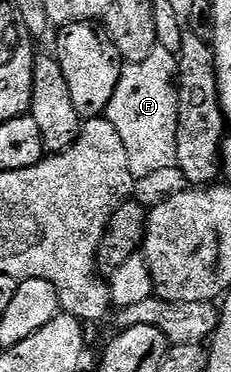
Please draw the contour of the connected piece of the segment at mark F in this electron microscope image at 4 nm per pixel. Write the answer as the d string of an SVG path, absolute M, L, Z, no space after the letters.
M160 45L141 63L123 65L116 91L105 114L117 128L129 156L130 175L139 180L154 171L176 166L177 115L179 114L178 58Z

